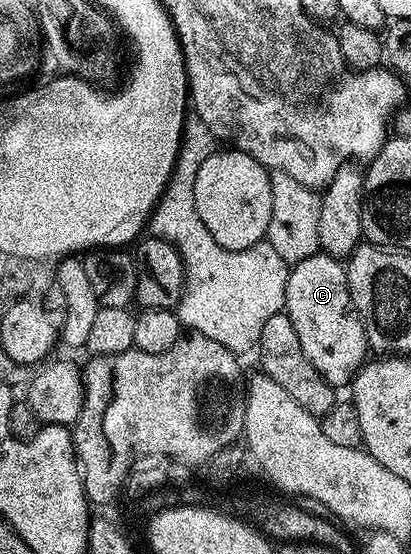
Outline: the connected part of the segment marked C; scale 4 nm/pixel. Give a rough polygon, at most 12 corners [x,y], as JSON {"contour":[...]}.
{"contour":[[292,264],[284,314],[334,389],[370,350],[346,264]]}

